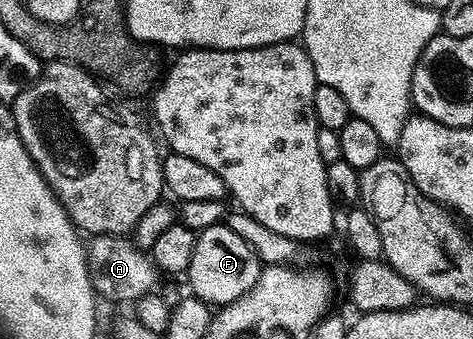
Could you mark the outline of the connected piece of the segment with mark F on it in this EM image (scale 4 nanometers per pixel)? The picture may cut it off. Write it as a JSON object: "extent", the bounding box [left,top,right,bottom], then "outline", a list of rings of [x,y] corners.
{"extent":[186,225,262,305],"outline":[[[217,225],[207,227],[197,234],[194,257],[190,257],[186,280],[188,279],[188,287],[192,290],[189,292],[195,298],[209,305],[223,305],[233,303],[235,299],[242,297],[242,293],[249,291],[258,281],[261,270],[262,264],[254,249],[250,249],[250,245],[246,245],[246,241],[242,241],[242,237],[234,233],[234,229],[227,225]]]}

